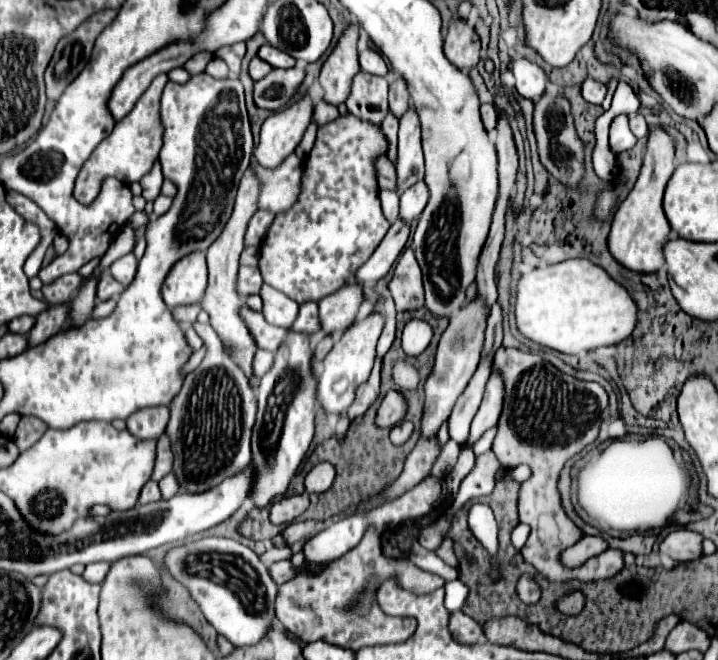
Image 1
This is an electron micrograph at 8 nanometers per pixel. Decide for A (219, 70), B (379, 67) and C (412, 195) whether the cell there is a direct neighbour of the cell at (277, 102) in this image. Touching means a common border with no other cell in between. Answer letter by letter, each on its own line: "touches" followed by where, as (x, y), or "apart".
A: apart
B: apart
C: apart

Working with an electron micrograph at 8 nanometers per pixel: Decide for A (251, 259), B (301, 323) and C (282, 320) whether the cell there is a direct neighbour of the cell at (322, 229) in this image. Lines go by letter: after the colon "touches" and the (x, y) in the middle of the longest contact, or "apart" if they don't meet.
A: touches (258, 256)
B: touches (309, 301)
C: touches (282, 292)

